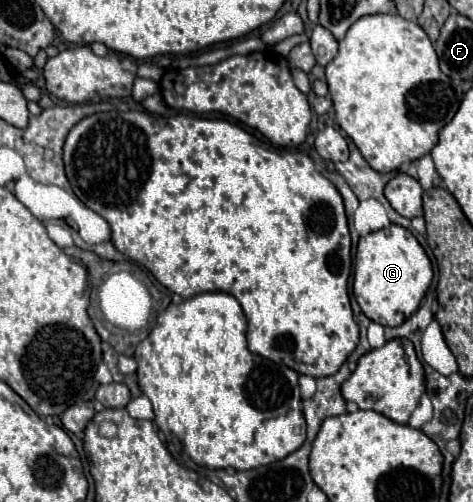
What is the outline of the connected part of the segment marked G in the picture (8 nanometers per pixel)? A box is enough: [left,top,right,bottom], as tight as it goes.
[353,226,433,326]

